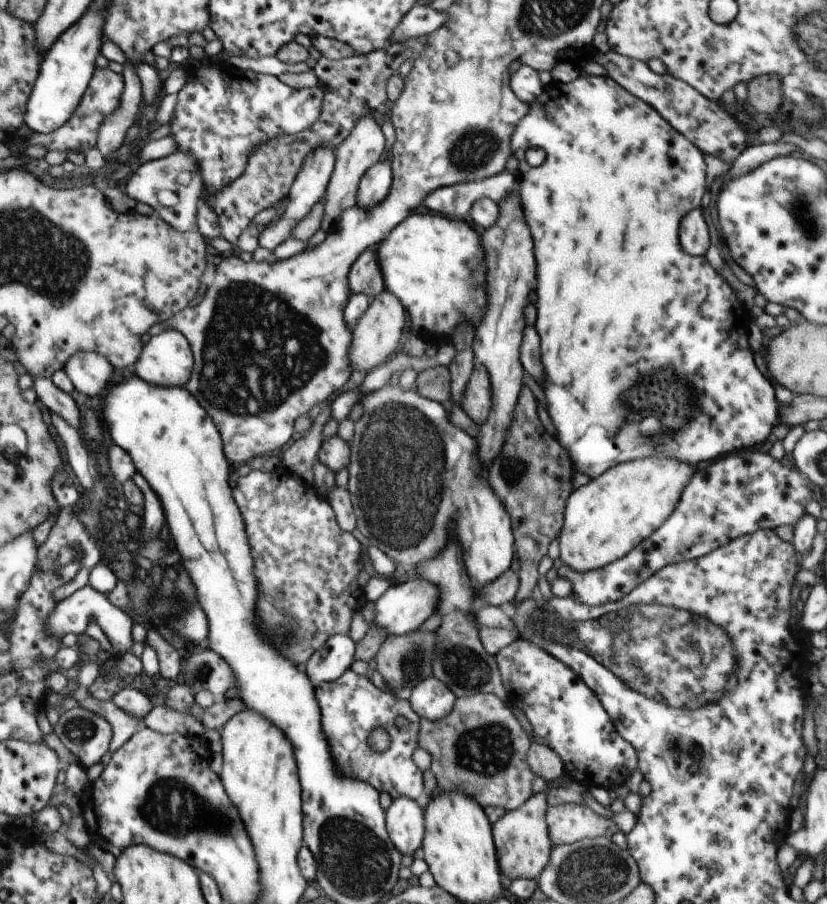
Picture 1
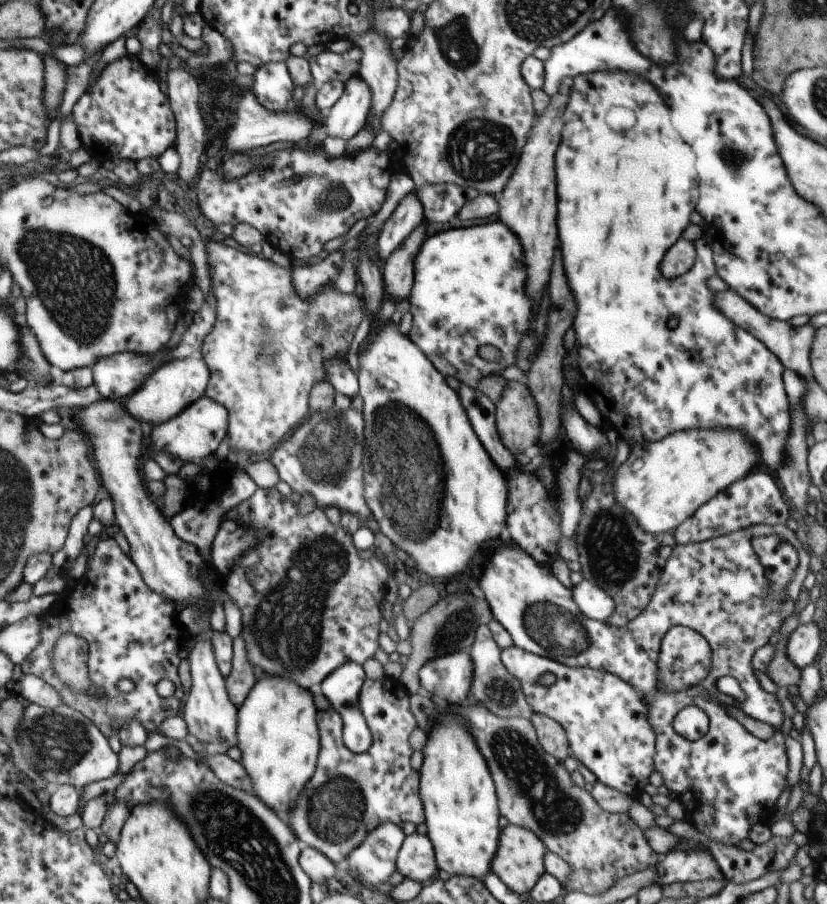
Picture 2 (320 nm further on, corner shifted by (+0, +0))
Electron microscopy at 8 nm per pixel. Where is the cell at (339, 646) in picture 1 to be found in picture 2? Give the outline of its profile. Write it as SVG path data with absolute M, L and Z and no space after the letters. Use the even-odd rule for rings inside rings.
M347 662L333 670L320 684L320 692L329 700L343 720L343 741L353 753L363 753L372 746L372 735L359 705L359 694L366 675L362 665Z

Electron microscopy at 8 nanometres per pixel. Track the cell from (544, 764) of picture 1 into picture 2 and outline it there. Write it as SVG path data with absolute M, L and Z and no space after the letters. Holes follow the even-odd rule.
M533 713L530 719L540 746L560 762L566 760L571 750L564 727L545 714Z

